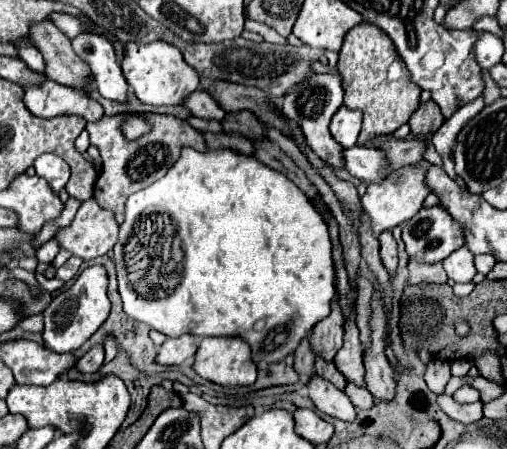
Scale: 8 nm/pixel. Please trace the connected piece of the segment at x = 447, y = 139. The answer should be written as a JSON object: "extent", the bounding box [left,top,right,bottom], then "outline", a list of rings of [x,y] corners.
{"extent":[431,94,485,179],"outline":[[[481,94],[475,101],[464,105],[454,113],[453,116],[441,126],[441,128],[433,135],[431,142],[435,146],[437,152],[441,155],[443,170],[451,177],[456,179],[457,175],[454,170],[454,162],[450,158],[452,150],[456,144],[457,135],[463,126],[472,119],[479,111],[485,107],[484,97]]]}

